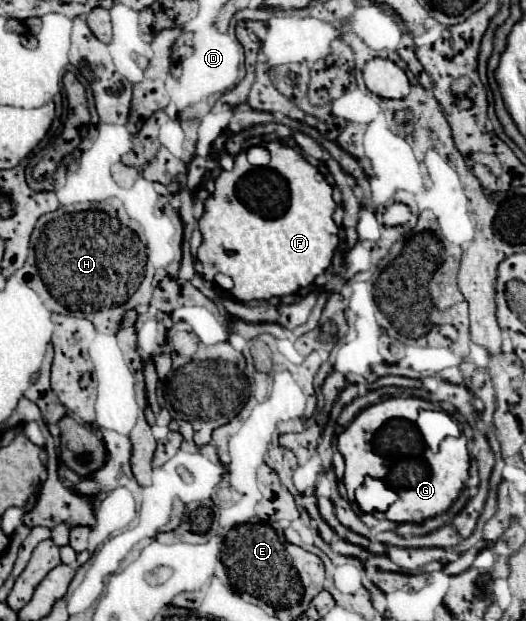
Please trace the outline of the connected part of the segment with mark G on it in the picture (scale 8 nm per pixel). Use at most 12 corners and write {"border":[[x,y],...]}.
{"border":[[369,405],[337,439],[351,501],[367,475],[399,499],[385,513],[423,523],[469,479],[465,435],[423,443],[419,409]]}

